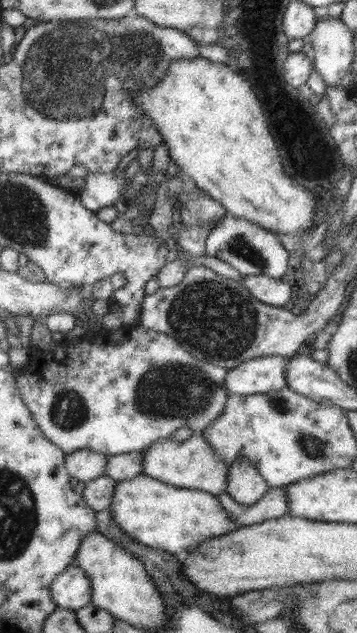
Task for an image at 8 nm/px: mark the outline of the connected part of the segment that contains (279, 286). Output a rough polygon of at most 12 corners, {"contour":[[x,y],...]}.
{"contour":[[244,275],[242,285],[255,300],[283,307],[291,298],[287,281]]}

